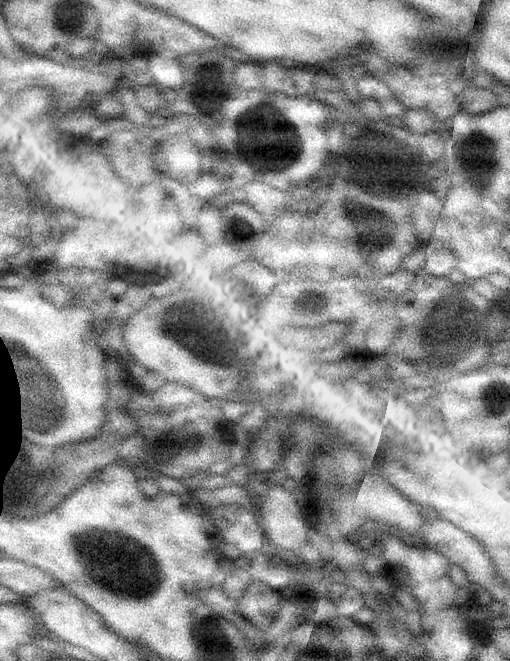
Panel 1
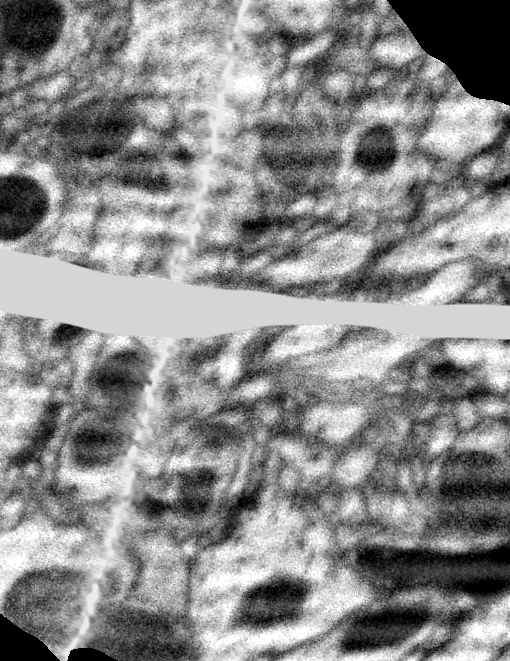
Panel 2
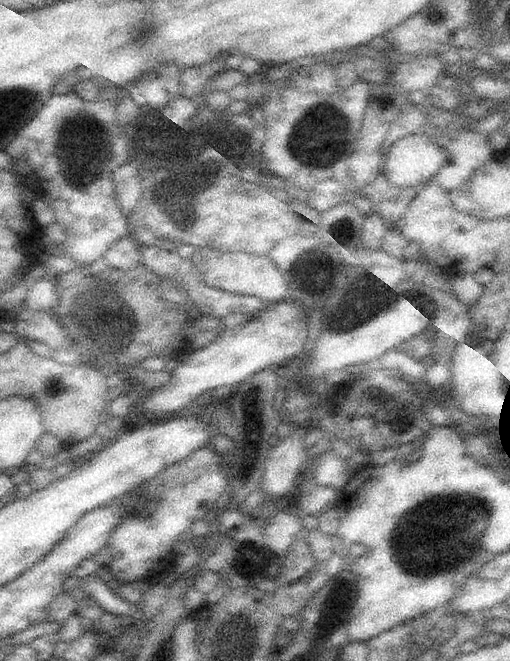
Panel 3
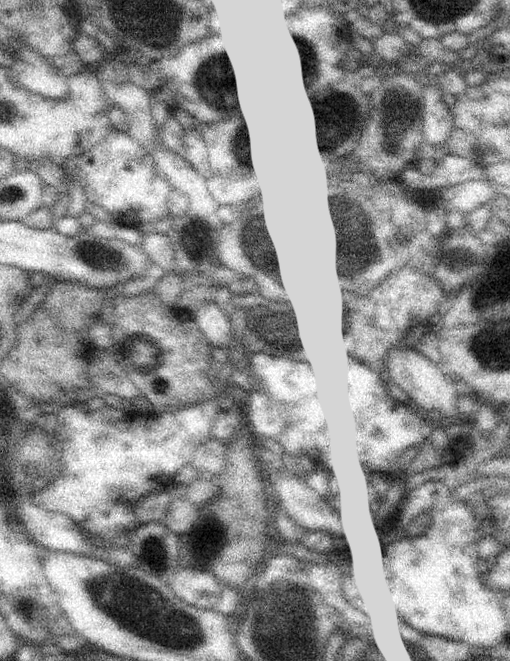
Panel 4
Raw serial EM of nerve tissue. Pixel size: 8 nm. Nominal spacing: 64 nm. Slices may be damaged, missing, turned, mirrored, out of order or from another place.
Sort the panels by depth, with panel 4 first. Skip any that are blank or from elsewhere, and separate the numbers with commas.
4, 2, 1, 3

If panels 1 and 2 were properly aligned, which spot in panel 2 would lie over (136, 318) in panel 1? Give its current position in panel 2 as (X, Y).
(68, 470)

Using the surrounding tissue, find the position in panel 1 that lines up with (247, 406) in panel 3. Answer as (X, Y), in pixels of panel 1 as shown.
(317, 448)

